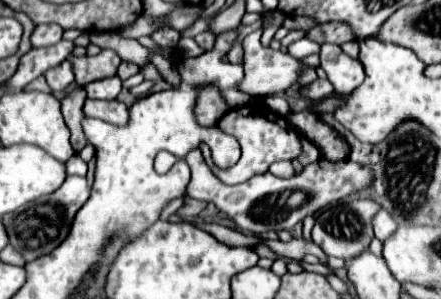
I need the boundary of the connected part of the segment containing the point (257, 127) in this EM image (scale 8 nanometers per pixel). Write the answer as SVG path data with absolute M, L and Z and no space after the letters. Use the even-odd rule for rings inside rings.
M243 106L243 108L235 108L229 110L221 120L219 120L219 130L223 130L225 134L231 134L237 138L239 146L241 146L241 158L235 166L231 168L217 168L211 160L209 148L203 144L203 158L207 162L207 166L211 168L211 172L223 182L223 184L241 184L247 182L249 178L267 172L267 168L273 162L279 160L295 160L301 152L301 144L299 144L299 136L297 132L285 122L285 118L269 112L265 106Z

